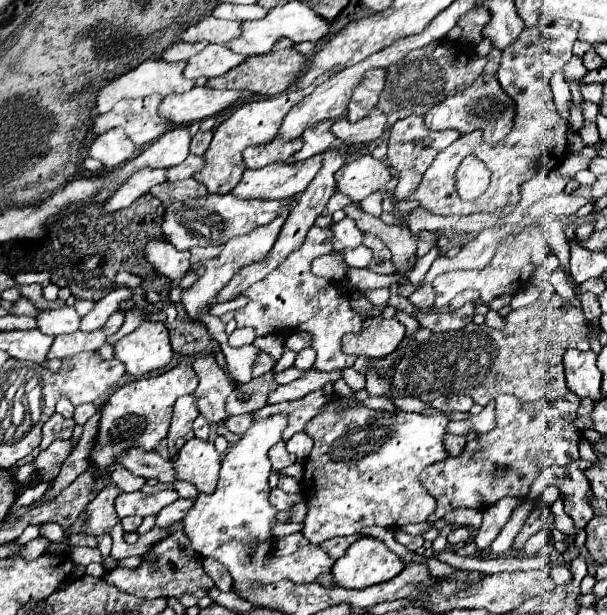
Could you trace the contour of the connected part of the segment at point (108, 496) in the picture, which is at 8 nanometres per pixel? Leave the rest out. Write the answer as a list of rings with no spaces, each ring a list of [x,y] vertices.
[[[109,483],[105,489],[101,489],[97,493],[97,497],[87,505],[87,513],[85,513],[85,521],[77,519],[71,527],[69,527],[69,535],[73,533],[85,533],[85,535],[109,535],[111,529],[119,523],[117,513],[115,513],[115,495],[119,495],[121,491]]]

